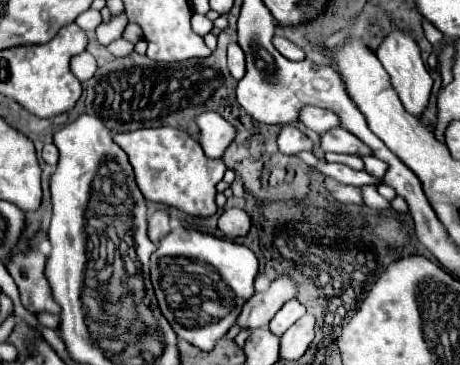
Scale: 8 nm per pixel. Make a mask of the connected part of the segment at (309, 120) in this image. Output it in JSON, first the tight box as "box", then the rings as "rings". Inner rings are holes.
{"box":[301,107,341,133],"rings":[[[303,107],[301,109],[301,121],[305,127],[315,125],[315,127],[309,127],[315,133],[325,133],[325,131],[341,125],[341,119],[337,113],[321,109],[321,107]]]}

